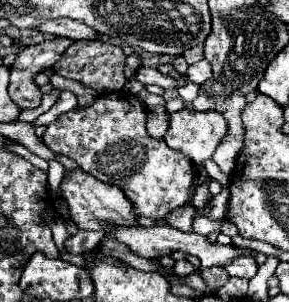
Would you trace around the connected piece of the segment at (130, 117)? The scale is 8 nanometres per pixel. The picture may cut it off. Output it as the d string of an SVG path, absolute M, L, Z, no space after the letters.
M119 90L97 98L87 108L61 114L49 124L43 142L53 152L75 160L87 174L121 188L133 202L137 216L161 220L189 200L195 166L185 154L171 150L163 138L151 138L145 124L147 110L143 102L127 90Z

